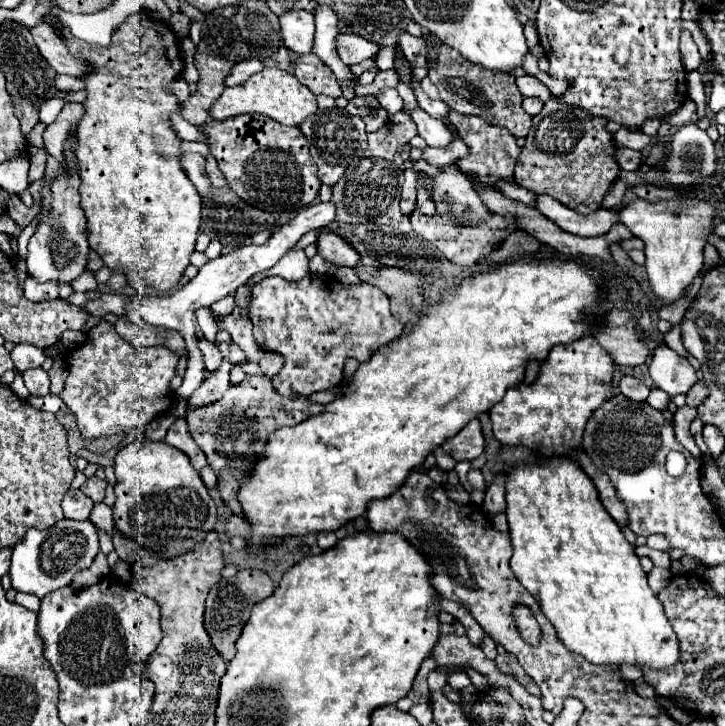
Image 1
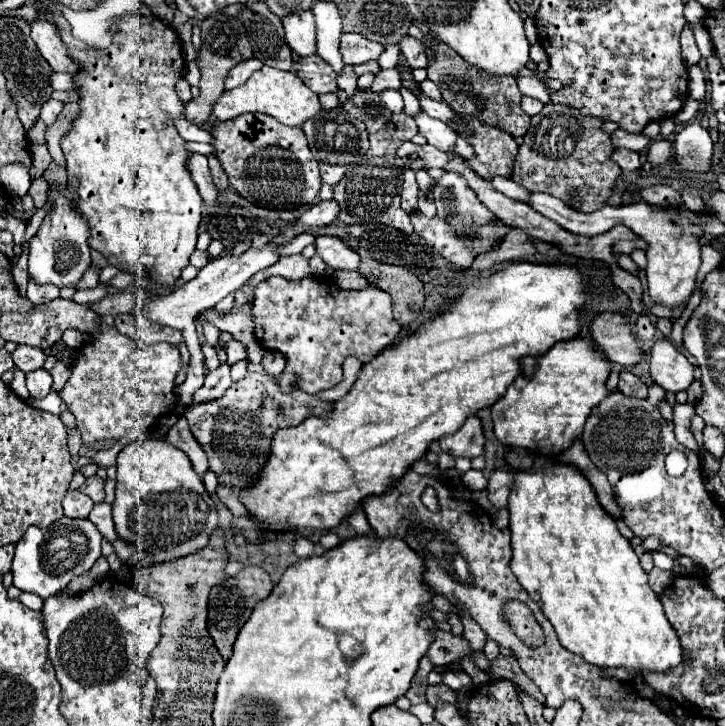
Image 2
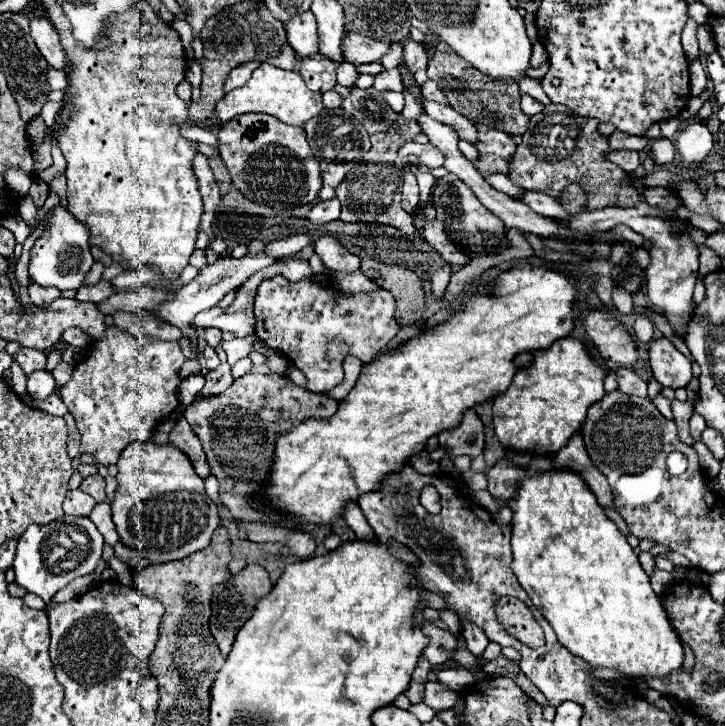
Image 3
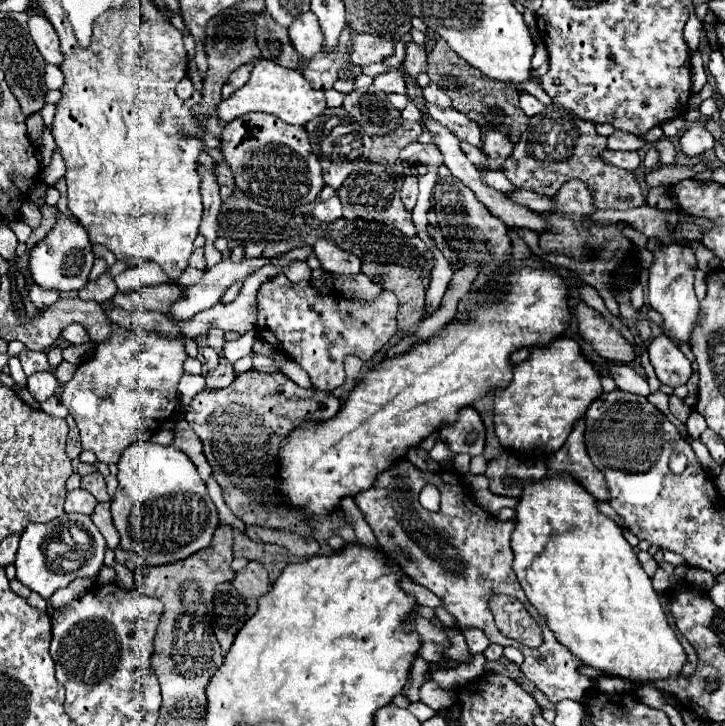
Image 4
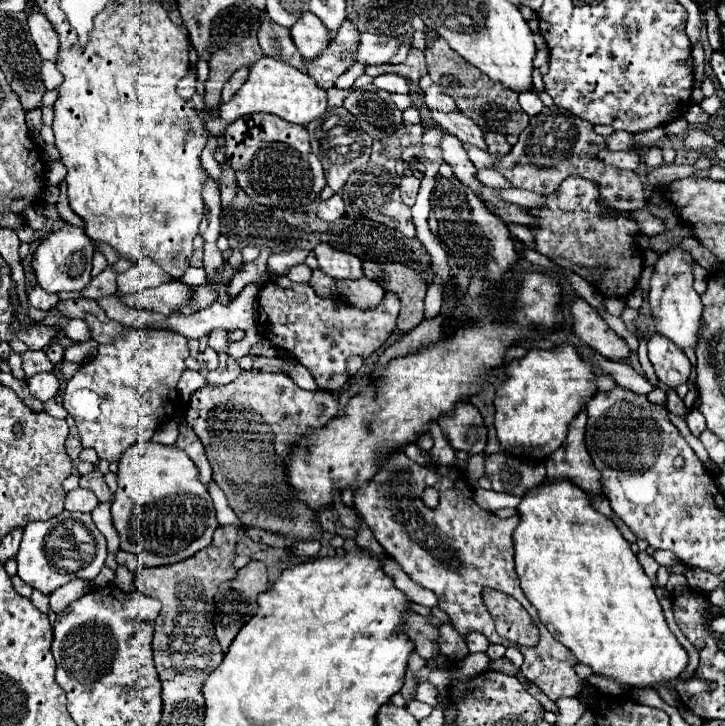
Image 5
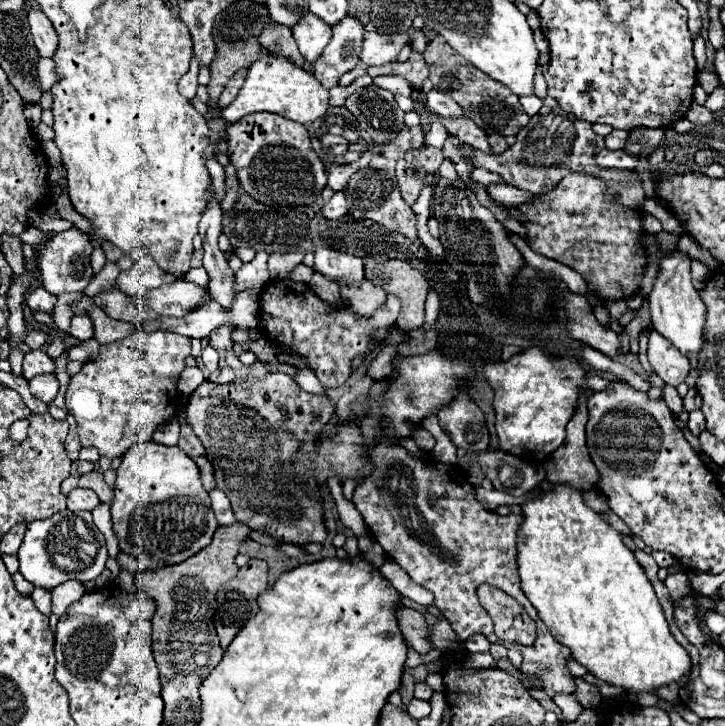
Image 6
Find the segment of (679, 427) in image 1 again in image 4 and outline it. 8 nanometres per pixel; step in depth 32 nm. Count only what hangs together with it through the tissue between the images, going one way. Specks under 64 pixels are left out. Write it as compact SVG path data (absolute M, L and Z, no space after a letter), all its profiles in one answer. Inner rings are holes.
M670 394L670 412L672 412L676 418L680 418L682 422L686 422L688 414L692 412L692 408L688 408L688 406L684 404L684 400L680 400L676 394Z

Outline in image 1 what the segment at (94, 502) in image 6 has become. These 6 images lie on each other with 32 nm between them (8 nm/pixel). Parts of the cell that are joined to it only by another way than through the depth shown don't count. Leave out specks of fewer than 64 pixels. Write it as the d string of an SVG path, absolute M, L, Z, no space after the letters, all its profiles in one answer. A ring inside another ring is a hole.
M68 490L62 500L64 516L70 520L88 520L92 506L94 502L88 496L84 496L80 490Z

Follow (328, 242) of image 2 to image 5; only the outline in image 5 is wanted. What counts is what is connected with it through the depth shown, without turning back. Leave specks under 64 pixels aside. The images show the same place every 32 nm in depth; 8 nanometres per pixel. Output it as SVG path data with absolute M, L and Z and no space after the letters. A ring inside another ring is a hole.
M318 244L314 254L318 260L318 270L334 280L358 280L364 276L362 260L358 256L334 250L328 244Z

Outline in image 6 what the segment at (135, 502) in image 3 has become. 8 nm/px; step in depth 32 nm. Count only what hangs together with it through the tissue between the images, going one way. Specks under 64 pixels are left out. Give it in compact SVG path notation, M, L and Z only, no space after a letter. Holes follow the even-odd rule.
M158 442L134 444L116 470L116 488L112 500L112 528L120 552L132 554L140 570L156 570L180 564L206 548L218 528L210 496L200 482L200 470L178 446Z

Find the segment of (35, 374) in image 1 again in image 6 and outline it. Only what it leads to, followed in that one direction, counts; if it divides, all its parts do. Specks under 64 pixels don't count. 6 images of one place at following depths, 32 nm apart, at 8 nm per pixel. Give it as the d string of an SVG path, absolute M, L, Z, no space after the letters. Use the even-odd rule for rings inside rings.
M40 374L30 380L30 392L42 402L50 404L58 394L58 380L54 374Z

